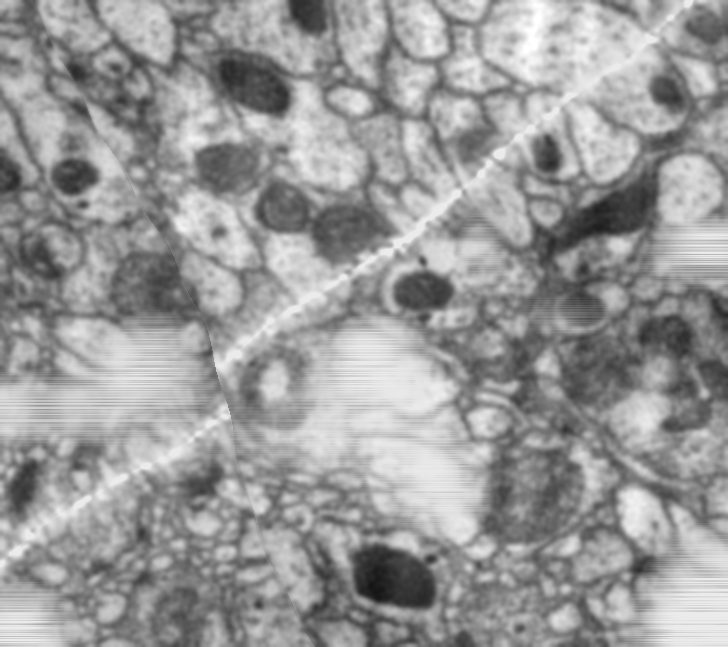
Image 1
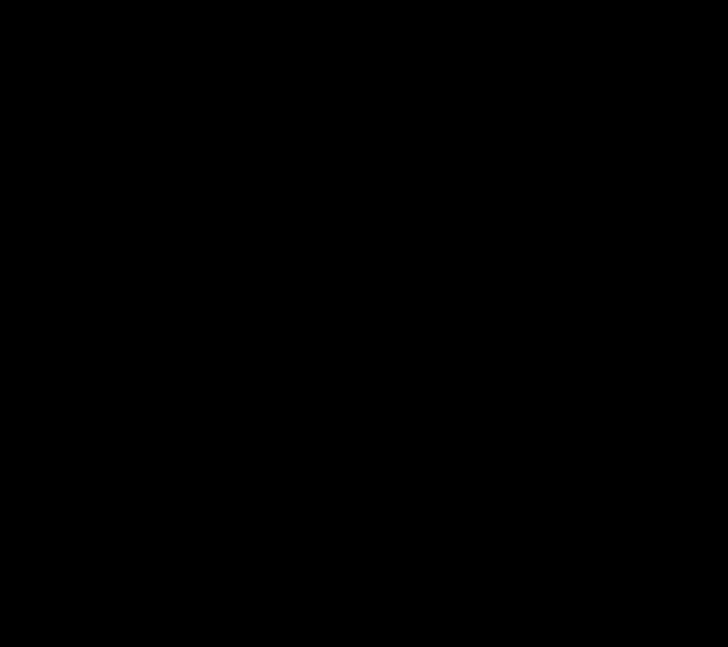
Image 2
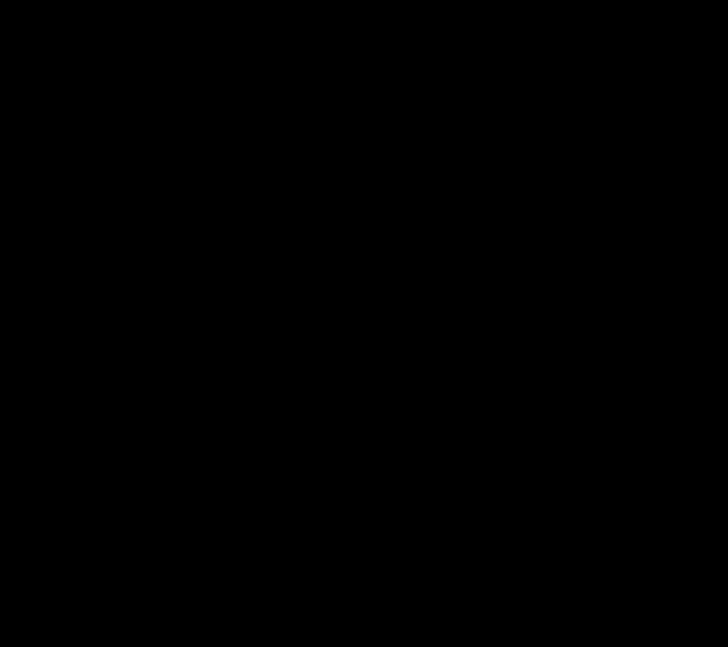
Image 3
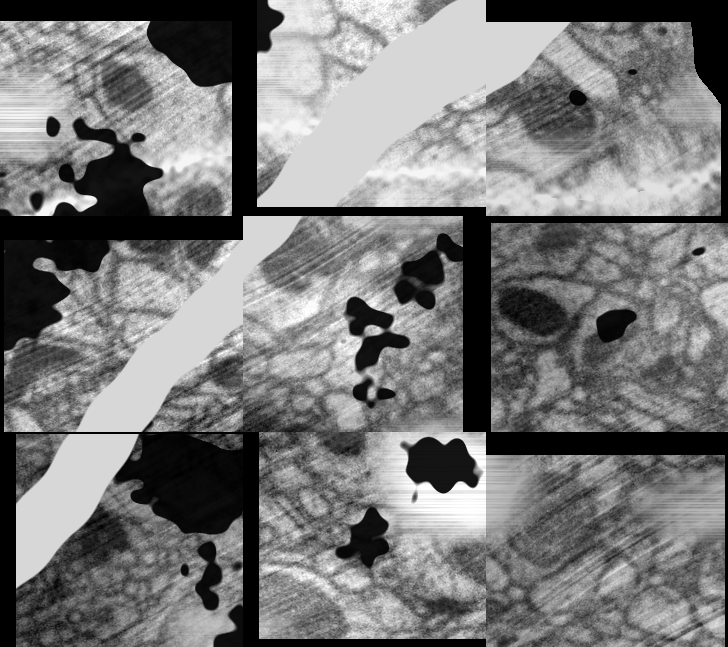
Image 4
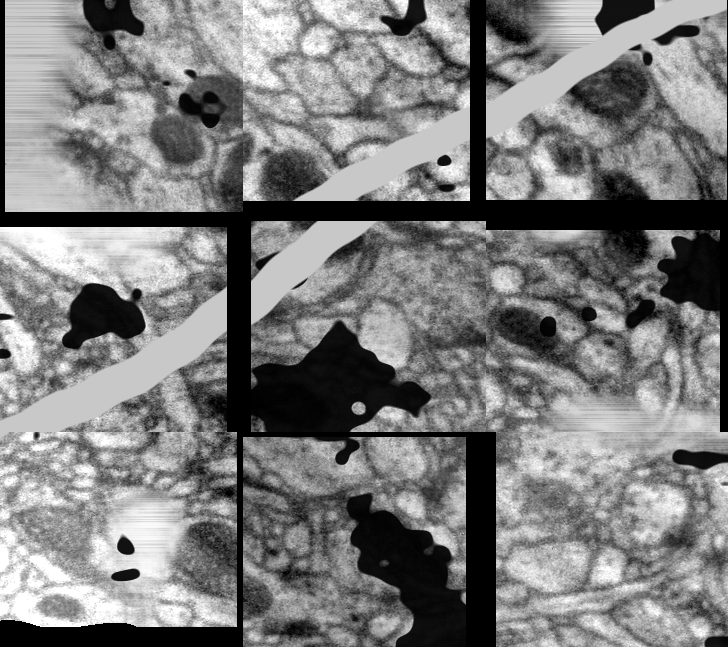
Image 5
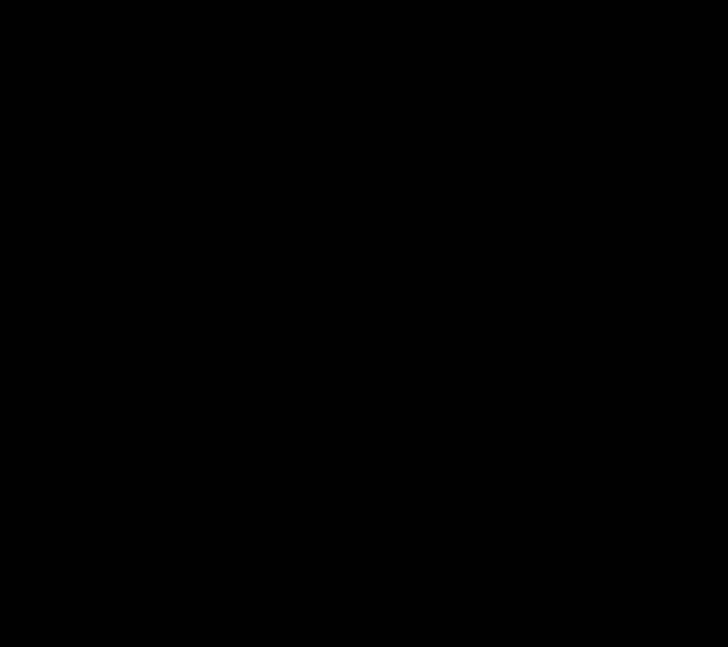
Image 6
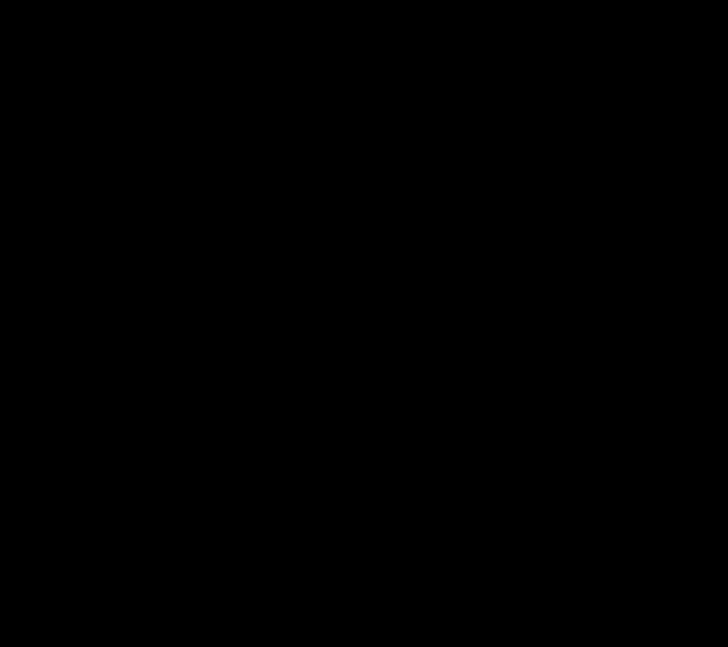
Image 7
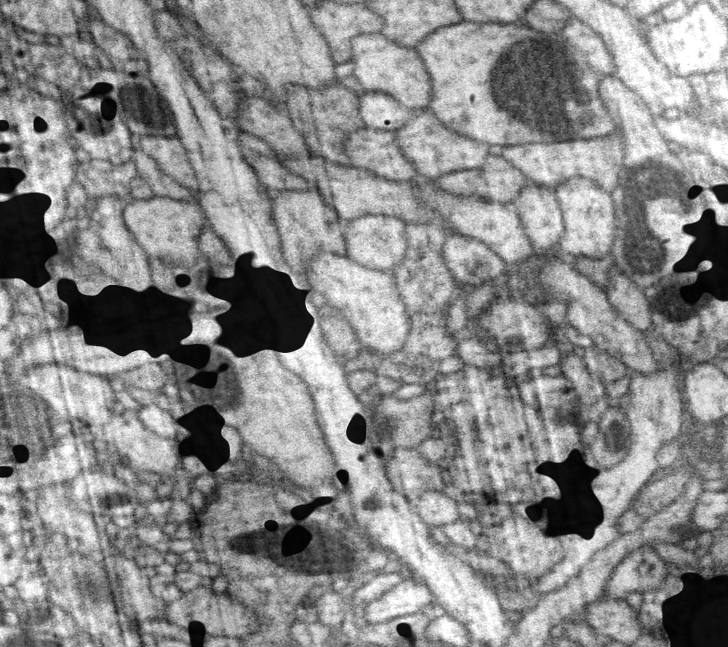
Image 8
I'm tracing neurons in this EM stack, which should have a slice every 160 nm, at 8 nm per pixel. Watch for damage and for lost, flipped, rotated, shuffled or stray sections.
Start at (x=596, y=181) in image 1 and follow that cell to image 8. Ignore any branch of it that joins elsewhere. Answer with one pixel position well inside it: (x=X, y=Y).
(x=589, y=212)

